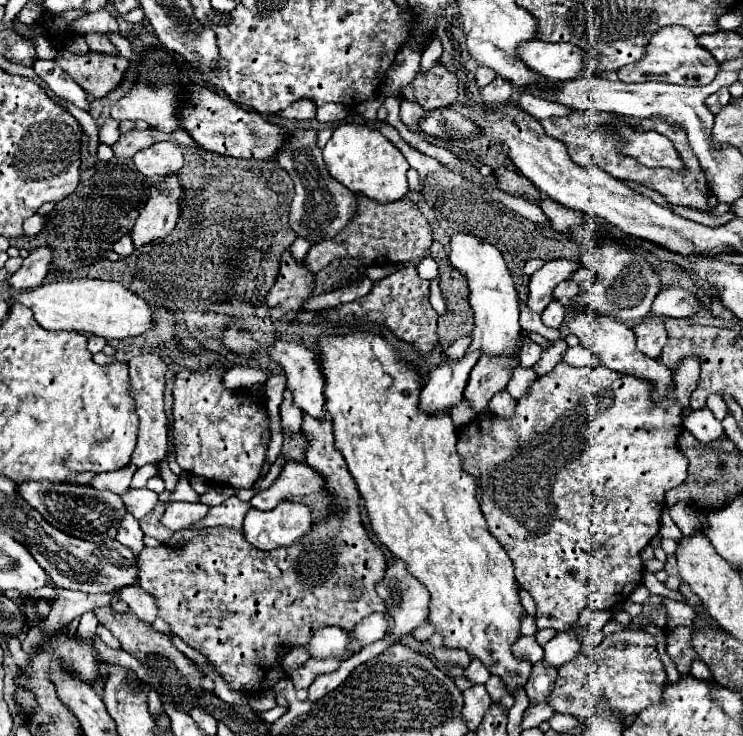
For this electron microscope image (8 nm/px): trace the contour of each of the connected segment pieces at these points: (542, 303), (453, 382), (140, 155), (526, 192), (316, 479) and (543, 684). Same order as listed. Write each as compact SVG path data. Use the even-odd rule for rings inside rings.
M569 258L547 260L537 272L531 274L527 306L529 306L533 312L539 312L539 314L541 314L541 312L545 310L545 306L553 300L553 288L555 288L559 282L569 280L579 266L581 266L581 262L569 260Z
M479 352L465 354L459 362L443 360L441 366L429 374L427 384L421 390L419 410L423 414L451 412L463 400L463 390L467 386L469 372L477 360Z
M171 140L157 142L151 148L137 152L133 162L137 170L149 178L163 178L167 174L177 174L185 164L181 146Z
M509 166L507 168L499 168L495 172L495 178L499 180L499 186L503 190L507 190L507 192L511 192L515 196L525 196L527 200L539 204L539 200L541 200L539 190L527 178L523 178L523 174L515 172L513 168L509 168Z
M287 462L279 478L263 492L251 498L251 506L257 510L273 510L283 498L307 496L319 492L325 486L325 480L305 464Z
M537 662L531 668L531 676L525 684L525 692L531 698L531 702L545 702L549 696L553 682L557 678L557 670L553 666L545 666L545 662Z

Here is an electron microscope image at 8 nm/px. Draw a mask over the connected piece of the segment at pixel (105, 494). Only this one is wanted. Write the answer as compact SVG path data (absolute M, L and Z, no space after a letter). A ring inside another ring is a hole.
M47 480L39 482L21 482L17 484L17 494L27 500L29 506L39 510L51 526L71 534L75 538L83 538L89 542L105 542L107 538L117 536L117 528L121 518L127 514L121 498L109 490L95 490L91 486L77 486L77 484L55 484Z

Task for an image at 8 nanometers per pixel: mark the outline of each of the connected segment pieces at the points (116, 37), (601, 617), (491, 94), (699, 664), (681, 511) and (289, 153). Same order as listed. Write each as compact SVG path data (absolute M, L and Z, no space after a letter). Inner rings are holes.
M113 34L113 36L109 36L109 38L111 38L111 42L117 46L119 56L123 56L123 58L127 58L127 60L133 58L133 48L131 48L131 42L129 42L127 38L123 38L121 34Z
M583 610L581 612L581 620L577 622L577 628L589 628L595 632L601 632L601 628L611 620L611 610Z
M495 76L491 84L487 84L483 88L483 102L485 104L505 104L513 94L513 86L511 82Z
M700 659L694 660L691 665L690 674L700 680L714 680L709 667ZM713 678L713 679L712 679Z
M679 502L679 504L671 506L669 512L671 512L675 524L677 524L679 530L681 530L681 538L691 536L691 534L697 532L697 528L701 528L701 524L699 524L699 520L697 520L697 512L695 512L687 502Z
M295 130L293 138L277 154L277 162L291 174L295 182L295 198L289 210L289 224L295 230L295 234L307 238L311 244L335 238L337 232L343 230L355 216L357 194L347 190L327 172L321 148L317 148L317 132Z

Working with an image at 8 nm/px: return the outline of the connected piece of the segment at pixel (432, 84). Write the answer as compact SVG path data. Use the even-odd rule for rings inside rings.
M437 64L429 72L417 74L417 78L403 88L403 96L417 102L423 110L449 106L457 98L457 78Z

